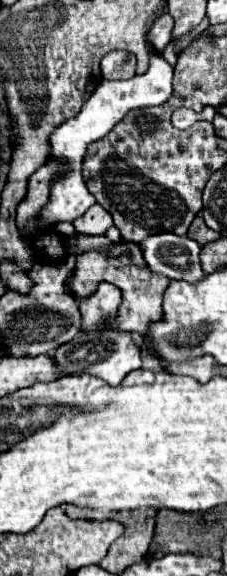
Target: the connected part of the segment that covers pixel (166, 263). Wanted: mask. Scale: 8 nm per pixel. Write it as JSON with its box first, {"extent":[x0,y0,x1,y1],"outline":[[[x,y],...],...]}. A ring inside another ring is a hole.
{"extent":[140,232,206,284],"outline":[[[170,232],[154,234],[146,238],[140,248],[144,250],[148,268],[156,274],[190,284],[196,284],[206,276],[200,266],[202,246],[188,236],[174,236]]]}

